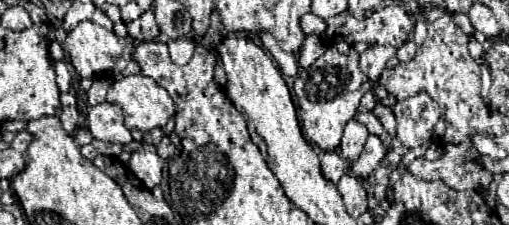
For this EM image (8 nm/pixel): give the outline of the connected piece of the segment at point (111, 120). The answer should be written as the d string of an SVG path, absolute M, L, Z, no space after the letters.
M99 103L89 109L87 113L87 129L93 139L117 145L129 145L131 133L123 127L123 115L119 107L111 103Z

